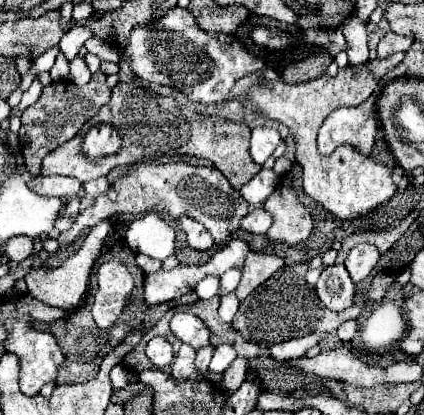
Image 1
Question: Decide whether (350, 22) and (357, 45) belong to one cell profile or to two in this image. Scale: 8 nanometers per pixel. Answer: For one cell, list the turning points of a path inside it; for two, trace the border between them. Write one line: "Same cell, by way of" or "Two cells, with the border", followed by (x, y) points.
Same cell, by way of (357, 34)

